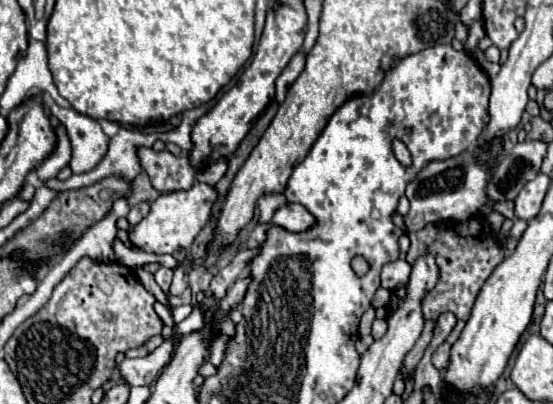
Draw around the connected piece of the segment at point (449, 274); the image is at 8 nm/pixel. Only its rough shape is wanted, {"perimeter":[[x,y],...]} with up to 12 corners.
{"perimeter":[[487,220],[409,232],[405,260],[433,254],[439,280],[423,318],[451,310],[453,332],[435,350],[443,370],[481,286],[505,252]]}

